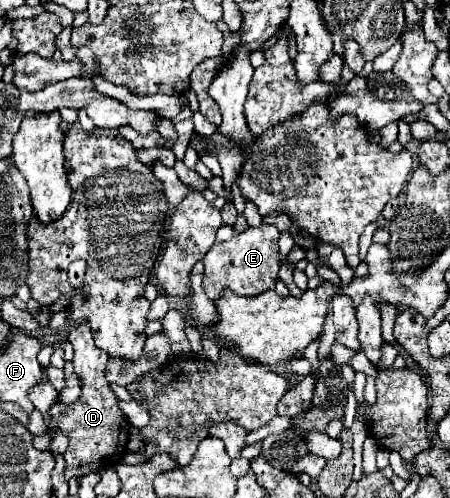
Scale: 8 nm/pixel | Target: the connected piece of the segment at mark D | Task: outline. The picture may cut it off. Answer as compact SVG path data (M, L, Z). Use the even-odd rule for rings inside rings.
M78 323L74 327L70 327L68 341L74 347L72 365L74 365L74 371L76 371L80 383L82 383L82 395L72 405L55 403L49 410L56 425L62 431L66 431L68 439L70 439L68 451L64 453L64 459L66 459L64 477L66 479L82 477L82 475L88 475L94 471L102 471L108 465L120 463L126 453L126 443L128 443L128 435L130 435L130 423L118 407L120 399L114 395L110 383L106 379L108 355L94 345L88 323ZM84 467L88 467L90 471L84 471Z

